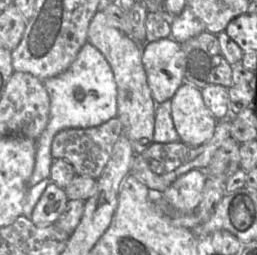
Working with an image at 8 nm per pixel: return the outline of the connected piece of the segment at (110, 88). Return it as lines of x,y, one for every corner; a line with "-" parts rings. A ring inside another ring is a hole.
87,42
75,60
64,72
42,80
50,100
50,114
46,128
37,139
36,160
33,174
28,182
28,193
22,215
31,218
32,212
47,186
51,183
51,154
55,135
68,128
91,128
117,117
117,85
110,64
104,55

